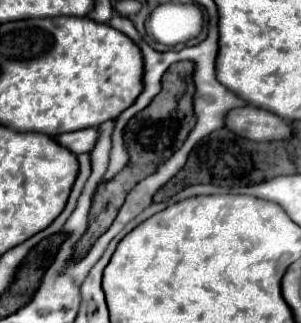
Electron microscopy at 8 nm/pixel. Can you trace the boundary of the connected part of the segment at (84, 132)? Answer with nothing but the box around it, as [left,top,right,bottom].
[58,127,100,153]

